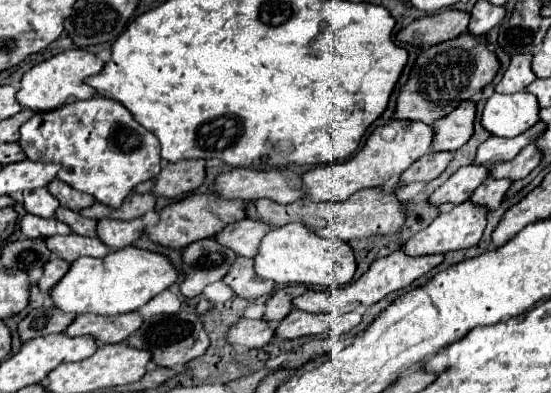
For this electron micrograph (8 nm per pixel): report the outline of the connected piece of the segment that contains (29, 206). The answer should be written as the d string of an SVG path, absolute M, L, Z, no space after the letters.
M30 190L30 192L24 192L24 208L30 212L30 214L36 214L36 216L42 216L42 218L50 218L54 216L56 208L60 206L60 202L46 190Z

